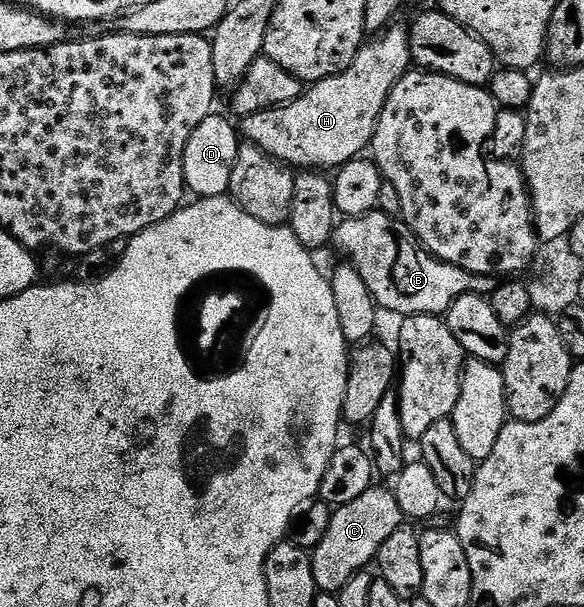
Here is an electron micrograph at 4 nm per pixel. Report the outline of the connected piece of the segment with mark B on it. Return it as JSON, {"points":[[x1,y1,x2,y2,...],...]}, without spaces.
{"points":[[378,209,368,211,366,215,360,215,354,219,345,217,338,222,334,233,333,243,343,254,348,262,363,277,371,297,377,302,382,312,394,311,397,317,408,317,411,315,436,315,444,316,450,305,459,297,470,293,488,296,497,287,498,280,491,275,472,275,470,271,459,269,450,263,444,263,436,259,430,251,422,249,416,242,410,241,411,236,408,227,398,221,392,214,386,214]]}

